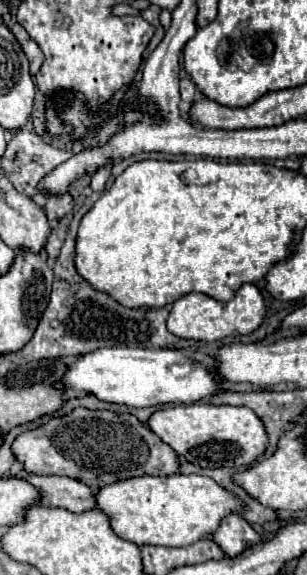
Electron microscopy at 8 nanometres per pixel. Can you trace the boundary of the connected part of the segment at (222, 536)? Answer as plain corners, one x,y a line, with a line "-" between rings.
230,514
222,520
220,528
214,532
214,542
226,552
226,556
236,558
246,548
256,542
262,542
264,536
258,534
242,516

